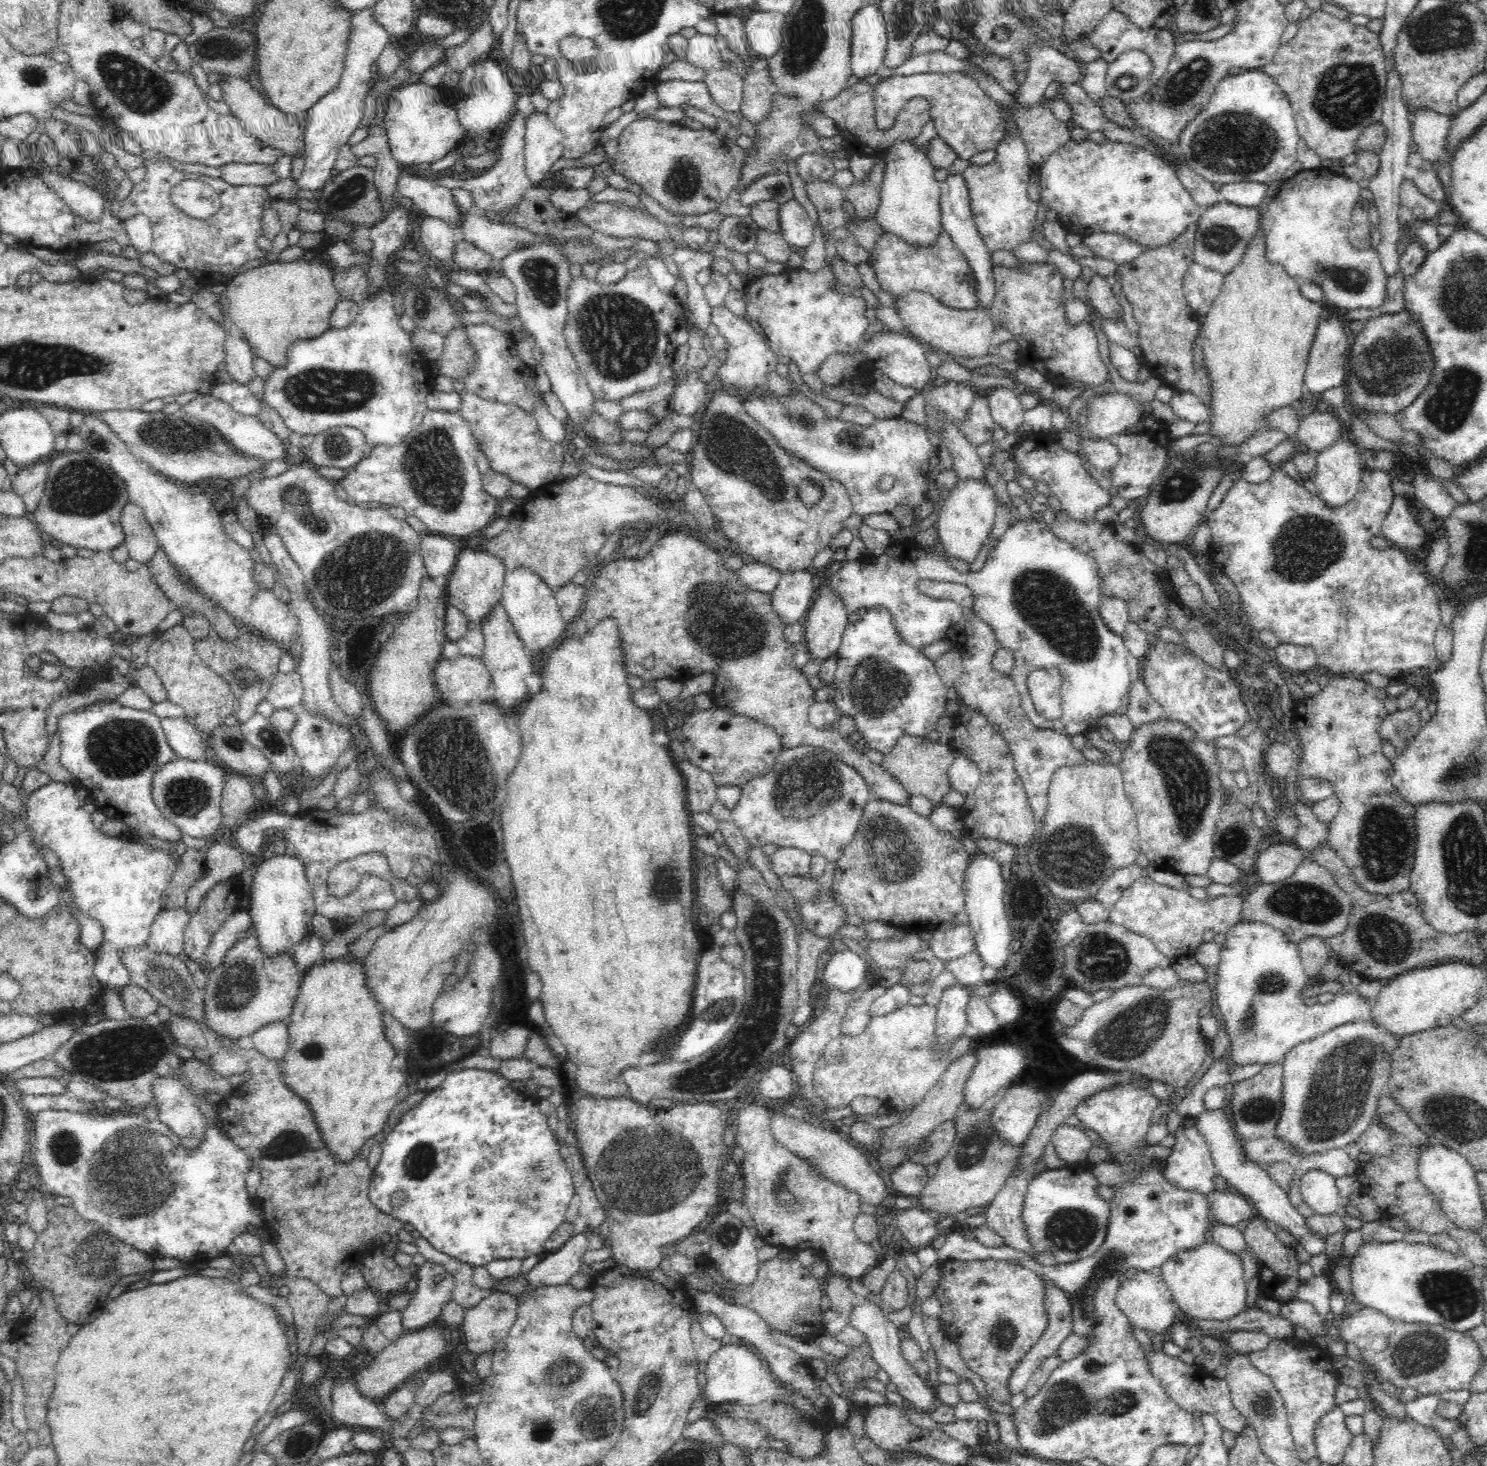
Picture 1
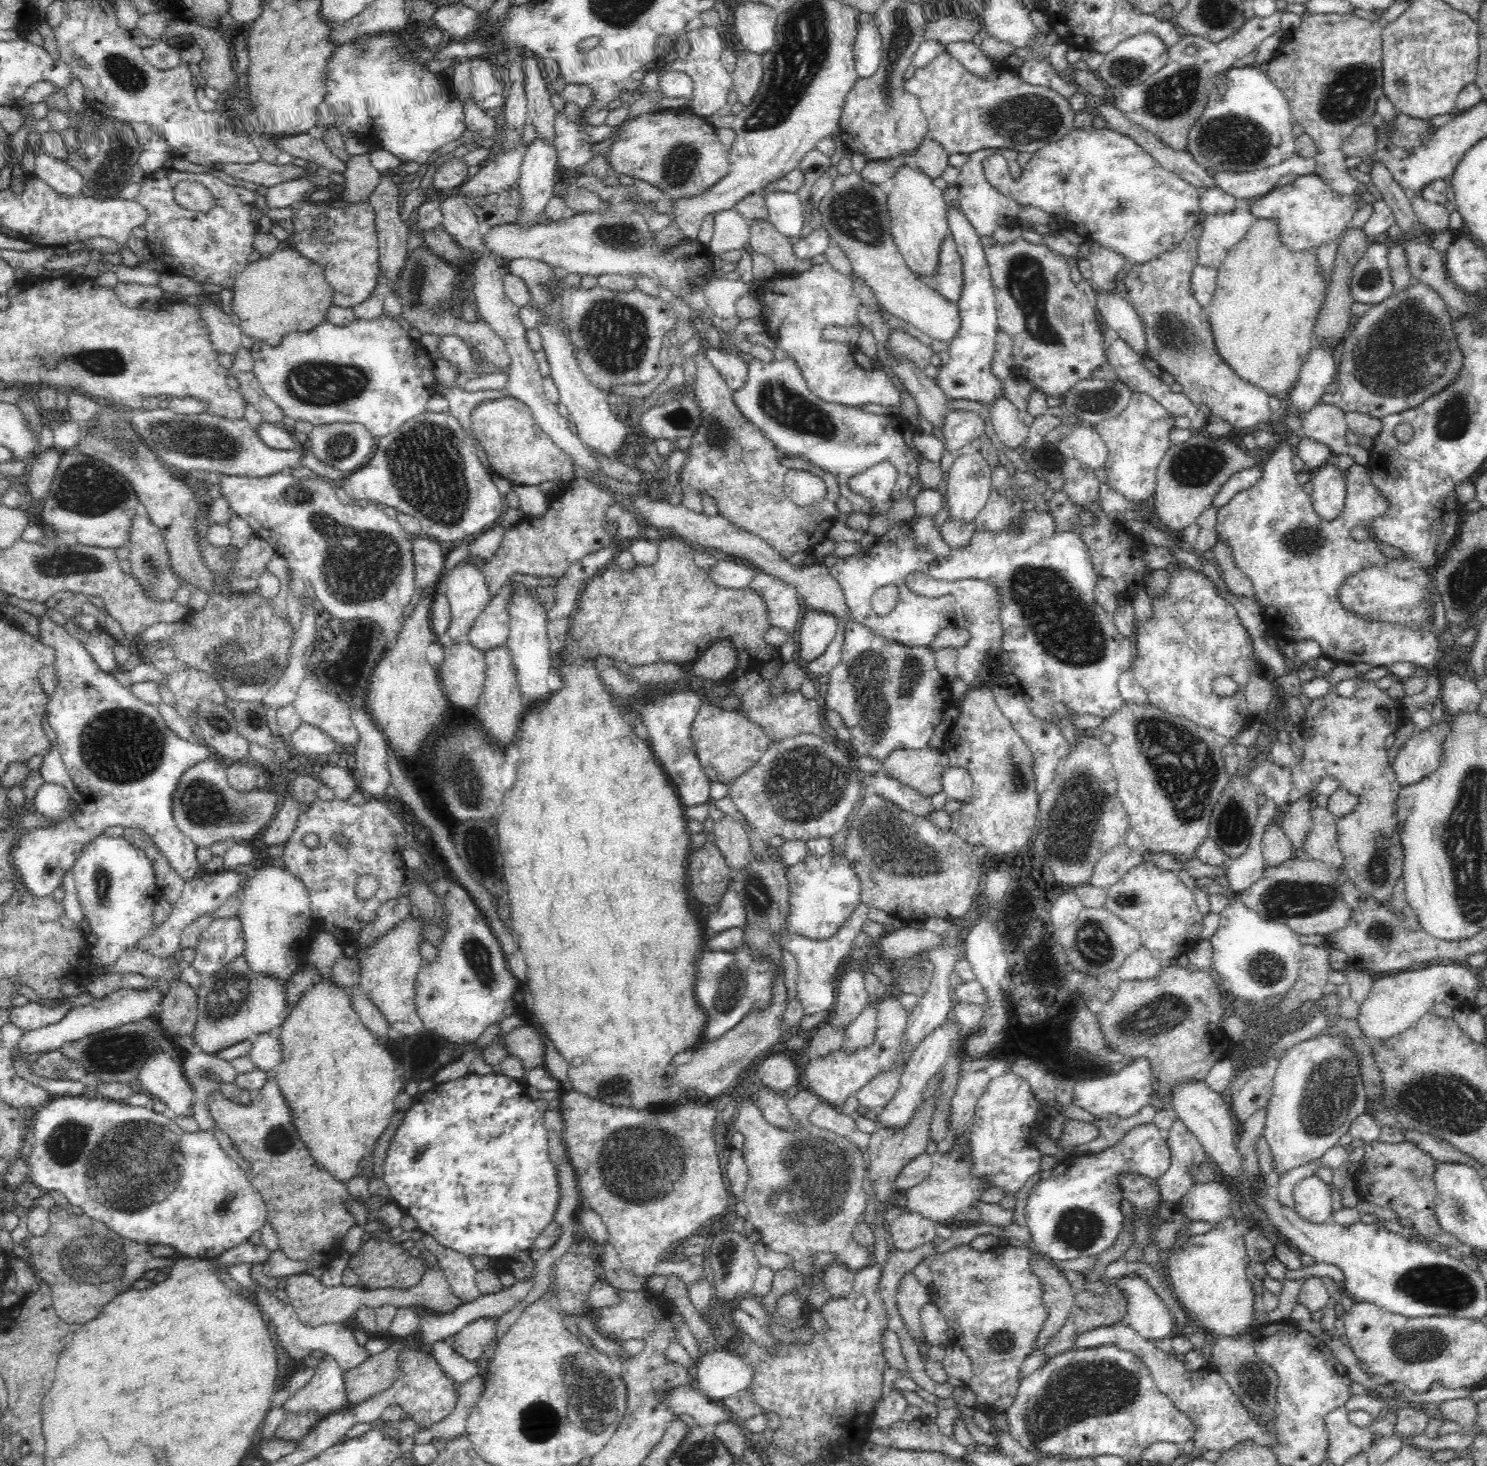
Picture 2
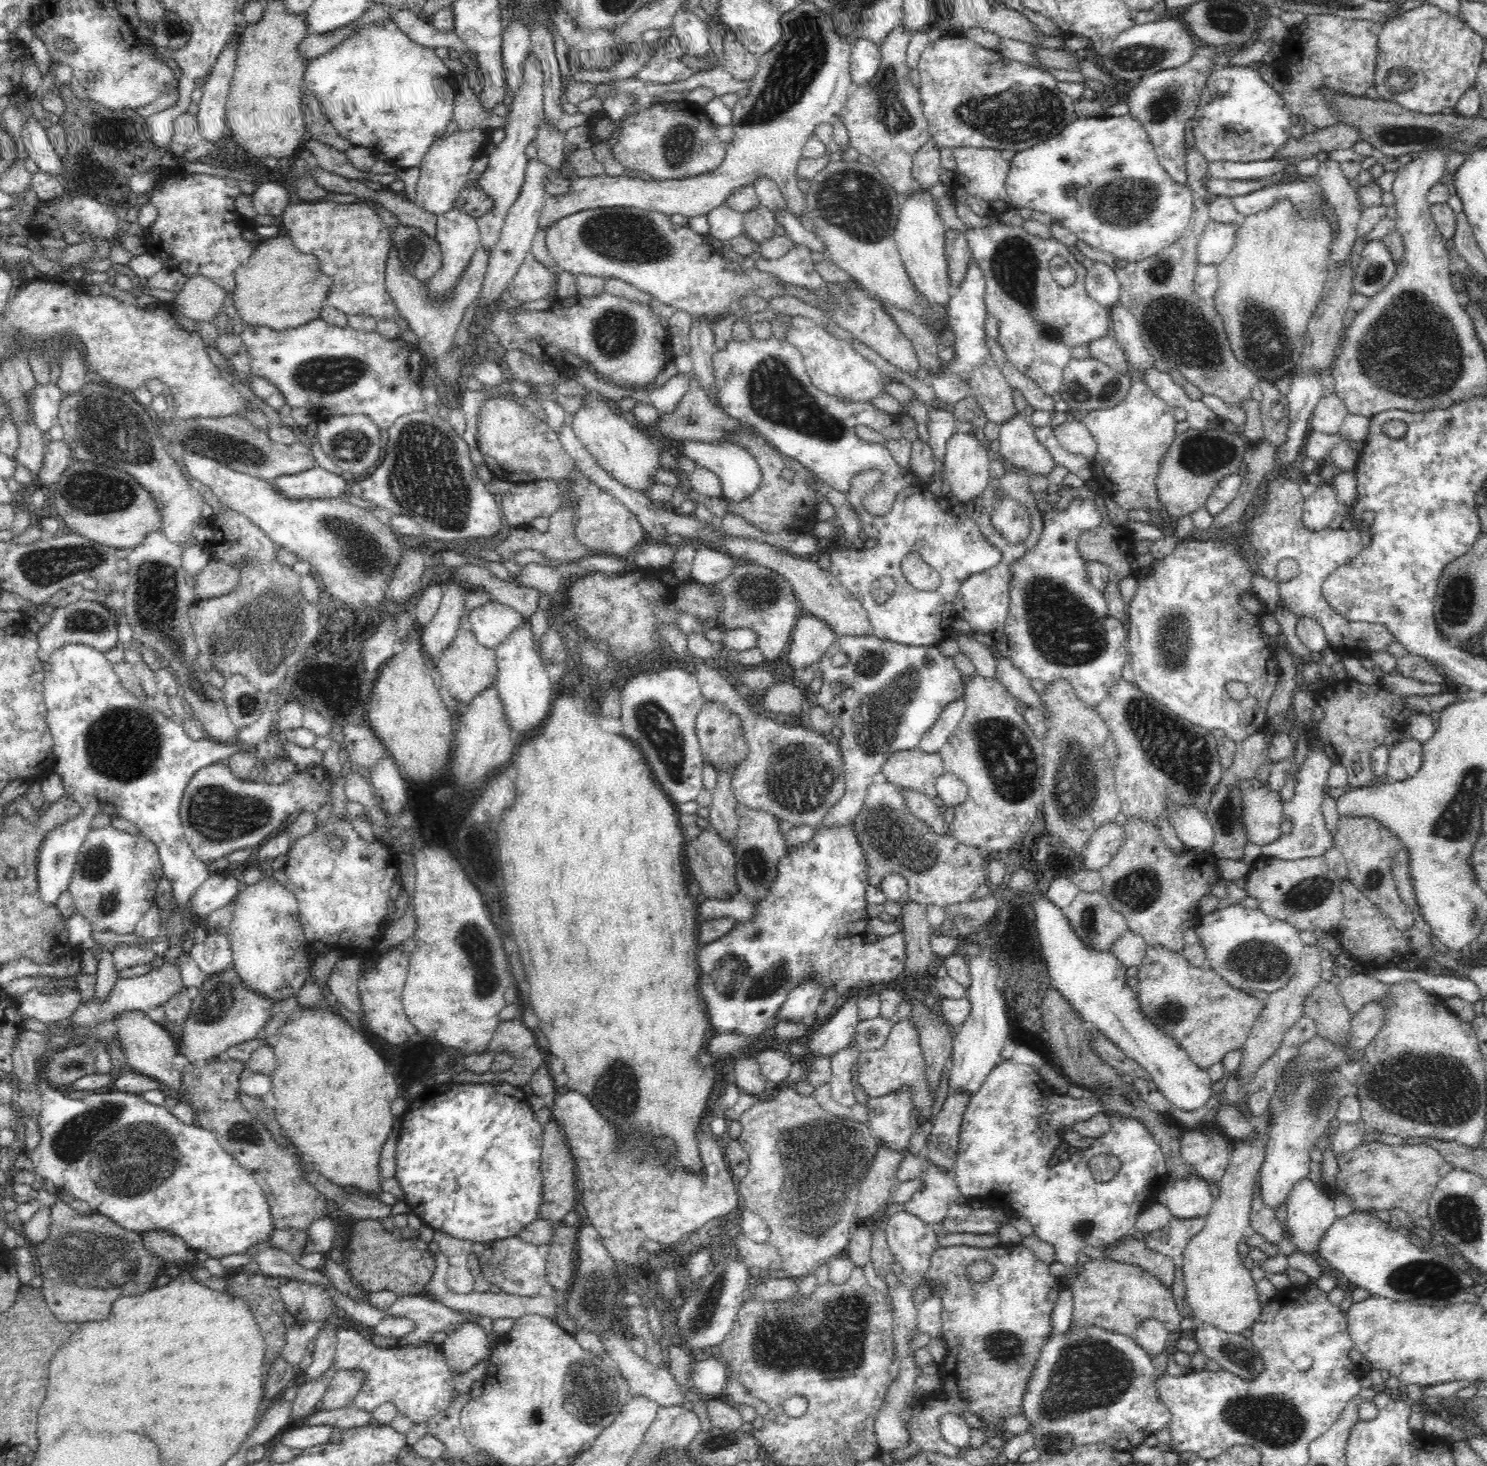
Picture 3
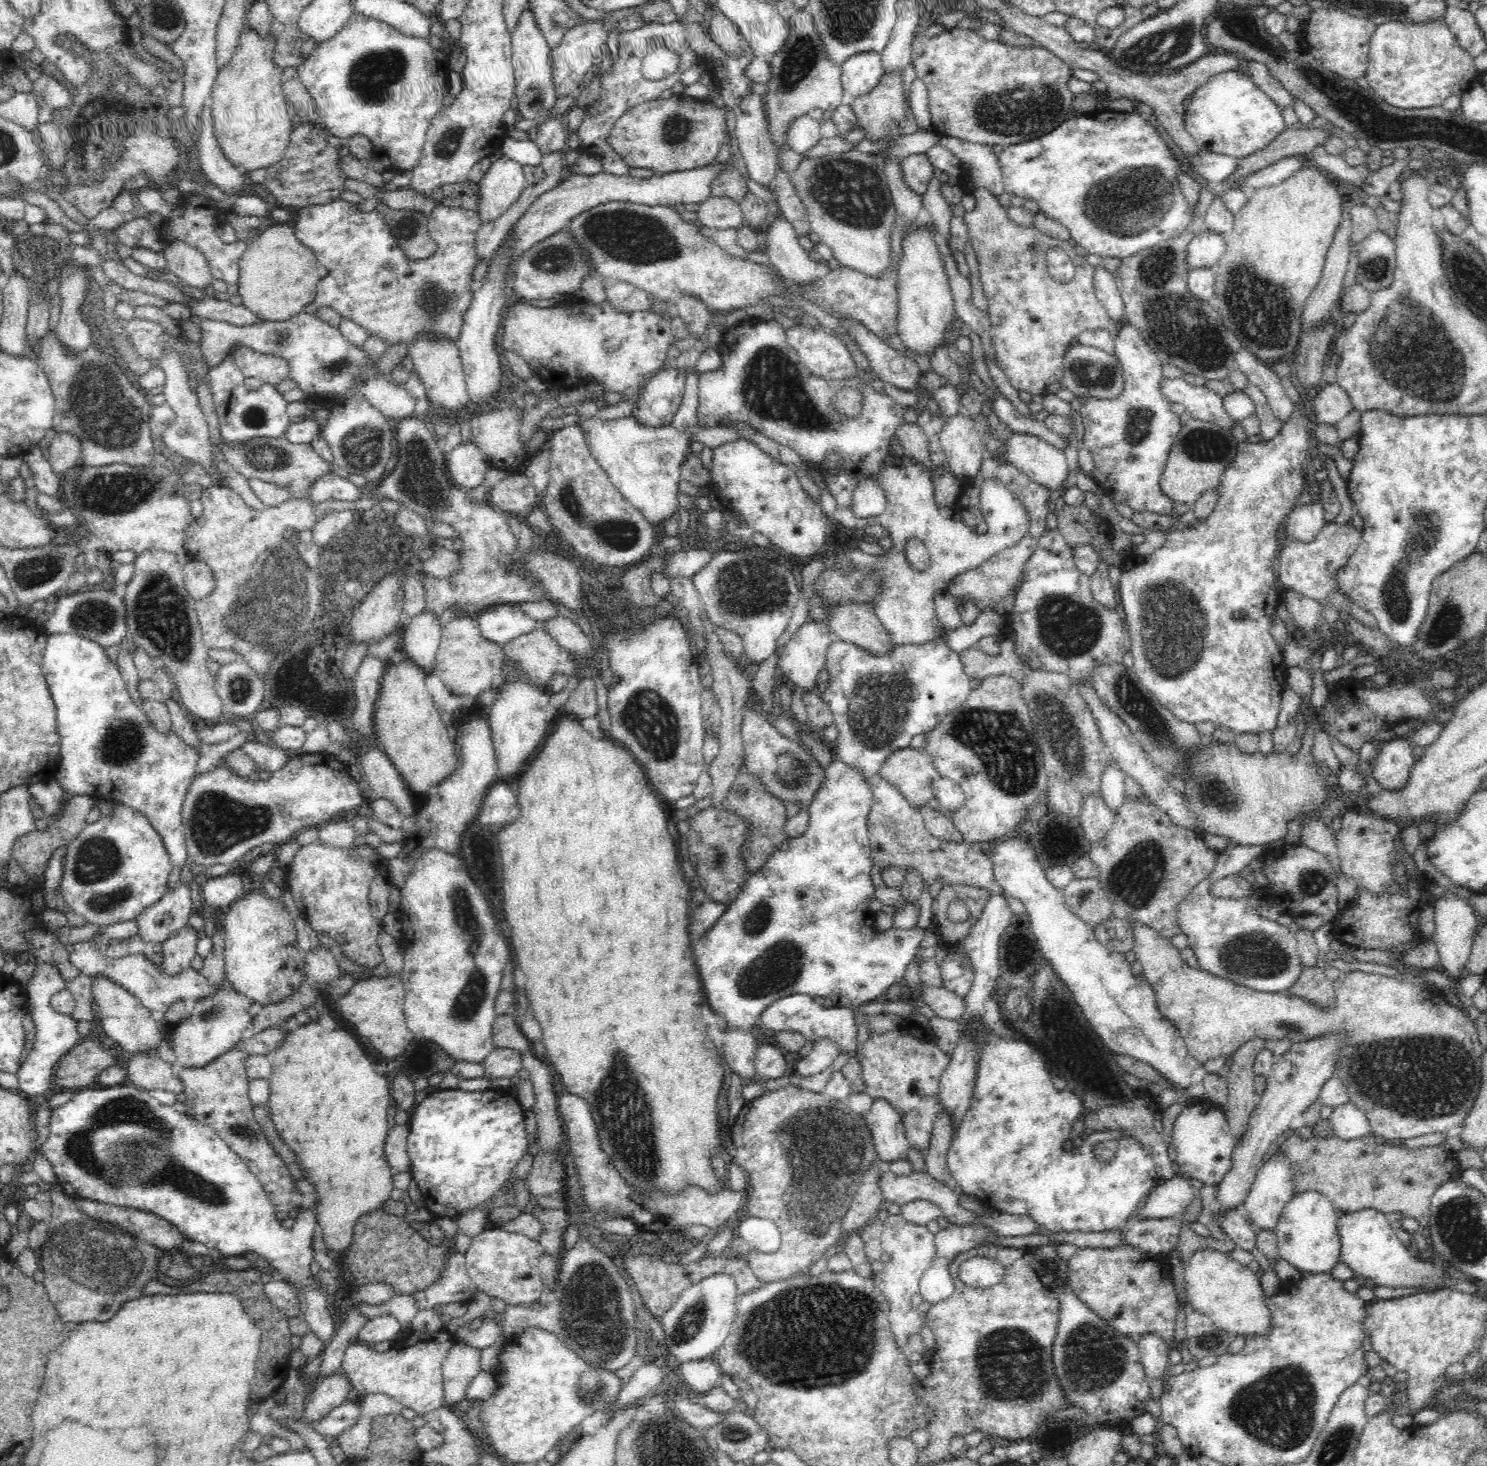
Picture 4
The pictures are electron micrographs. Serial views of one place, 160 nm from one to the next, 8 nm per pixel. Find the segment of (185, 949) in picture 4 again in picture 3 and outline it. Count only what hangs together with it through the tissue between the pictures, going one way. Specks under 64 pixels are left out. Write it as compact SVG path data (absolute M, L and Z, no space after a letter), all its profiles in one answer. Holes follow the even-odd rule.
M179 962L164 963L162 968L153 969L146 975L136 976L134 978L118 979L104 1001L94 1001L93 999L80 1003L80 1006L69 1016L72 1027L80 1026L84 1028L87 1026L94 1032L96 1024L106 1024L109 1026L116 1016L124 1012L132 1012L132 1010L139 1010L140 1012L148 1012L150 1009L164 1004L176 994L183 985L180 978Z

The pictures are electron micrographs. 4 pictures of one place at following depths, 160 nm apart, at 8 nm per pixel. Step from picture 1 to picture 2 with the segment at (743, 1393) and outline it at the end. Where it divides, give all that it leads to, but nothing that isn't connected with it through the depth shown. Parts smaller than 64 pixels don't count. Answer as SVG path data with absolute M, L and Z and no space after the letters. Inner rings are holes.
M728 1347L706 1353L696 1366L698 1377L690 1386L715 1401L747 1390L754 1383L755 1371Z

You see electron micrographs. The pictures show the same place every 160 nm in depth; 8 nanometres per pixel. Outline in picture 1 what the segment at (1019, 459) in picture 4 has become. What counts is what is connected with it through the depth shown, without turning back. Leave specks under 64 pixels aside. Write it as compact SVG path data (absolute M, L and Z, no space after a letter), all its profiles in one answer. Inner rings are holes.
M997 387L995 389L990 389L985 393L986 398L989 403L989 408L994 418L994 421L1000 425L1002 428L1005 428L1007 434L1018 434L1017 429L1020 427L1024 421L1024 408L1019 400L1019 396L1012 390L1008 388Z

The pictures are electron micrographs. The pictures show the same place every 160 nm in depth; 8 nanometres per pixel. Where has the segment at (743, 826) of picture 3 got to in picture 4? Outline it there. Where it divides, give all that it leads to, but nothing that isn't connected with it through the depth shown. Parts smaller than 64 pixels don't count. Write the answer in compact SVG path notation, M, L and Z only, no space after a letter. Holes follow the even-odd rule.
M742 762L736 780L732 784L732 788L728 790L728 796L724 798L724 808L732 811L738 817L744 819L750 826L748 830L747 841L742 846L742 861L746 867L747 874L754 874L756 870L760 870L776 850L787 840L784 833L786 817L785 802L779 798L774 798L771 794L764 792L759 778L755 774L750 774Z

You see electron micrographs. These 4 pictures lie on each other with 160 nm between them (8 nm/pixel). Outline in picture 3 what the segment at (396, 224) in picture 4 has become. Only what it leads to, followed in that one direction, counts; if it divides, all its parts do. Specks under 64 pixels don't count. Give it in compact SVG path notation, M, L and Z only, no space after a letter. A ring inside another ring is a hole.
M400 223L390 228L390 235L408 274L424 283L440 270L442 251L438 241L430 238L424 230Z

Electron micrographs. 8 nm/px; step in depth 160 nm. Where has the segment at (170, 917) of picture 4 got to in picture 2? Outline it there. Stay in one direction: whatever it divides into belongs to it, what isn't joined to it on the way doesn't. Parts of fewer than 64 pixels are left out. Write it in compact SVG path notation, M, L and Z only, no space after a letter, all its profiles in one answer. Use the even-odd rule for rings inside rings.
M45 613L39 617L40 630L45 636L44 642L54 648L55 668L58 682L56 690L48 702L48 721L56 733L62 760L74 785L81 792L81 809L78 814L64 819L58 826L36 828L30 834L22 836L18 844L12 848L10 863L24 883L24 887L38 898L51 897L54 891L63 886L66 872L71 872L85 846L102 835L108 827L120 826L132 828L150 836L168 863L185 881L190 882L200 874L197 847L192 839L186 837L176 825L171 809L172 793L180 777L195 764L213 758L209 748L195 742L180 738L168 728L158 705L144 702L136 698L128 687L121 685L113 672L101 671L86 651L82 643L70 636L63 626L58 625Z

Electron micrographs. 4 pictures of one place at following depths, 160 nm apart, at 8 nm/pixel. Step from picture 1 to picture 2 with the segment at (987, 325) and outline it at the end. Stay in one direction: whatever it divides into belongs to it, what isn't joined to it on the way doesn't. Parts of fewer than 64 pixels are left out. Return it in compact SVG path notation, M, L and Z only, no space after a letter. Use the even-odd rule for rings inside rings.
M855 170L839 174L832 188L819 202L822 227L830 235L830 244L838 245L849 258L853 272L872 289L877 302L890 314L902 318L934 340L947 344L960 330L960 309L946 300L911 271L891 235L886 192L864 180Z

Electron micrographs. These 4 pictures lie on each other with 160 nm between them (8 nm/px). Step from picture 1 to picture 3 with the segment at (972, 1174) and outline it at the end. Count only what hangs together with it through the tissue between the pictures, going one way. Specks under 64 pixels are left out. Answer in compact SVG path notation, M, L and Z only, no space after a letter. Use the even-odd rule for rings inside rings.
M931 1164L921 1179L923 1187L905 1202L905 1210L931 1225L946 1222L948 1208L963 1200L958 1192L954 1167L940 1169Z

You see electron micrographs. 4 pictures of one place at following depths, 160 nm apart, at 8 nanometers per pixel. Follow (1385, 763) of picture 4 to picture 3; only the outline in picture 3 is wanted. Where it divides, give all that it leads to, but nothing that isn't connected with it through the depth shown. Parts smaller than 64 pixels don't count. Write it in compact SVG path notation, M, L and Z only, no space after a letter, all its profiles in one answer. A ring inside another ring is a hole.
M1402 736L1389 747L1388 768L1385 774L1400 782L1416 774L1422 766L1423 744L1412 738Z

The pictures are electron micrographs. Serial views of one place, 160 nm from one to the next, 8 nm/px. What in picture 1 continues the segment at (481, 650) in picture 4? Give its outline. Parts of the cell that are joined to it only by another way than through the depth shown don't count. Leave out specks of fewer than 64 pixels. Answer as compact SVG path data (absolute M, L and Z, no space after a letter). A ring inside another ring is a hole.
M458 656L452 660L440 659L433 672L435 686L440 692L439 698L444 698L450 704L467 705L484 701L484 692L491 684L491 674L481 658Z

